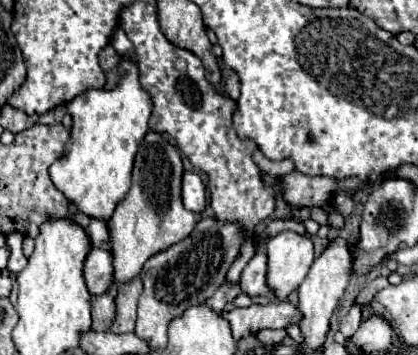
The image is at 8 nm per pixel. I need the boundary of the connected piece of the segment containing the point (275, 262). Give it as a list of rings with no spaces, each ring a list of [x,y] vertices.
[[[283,231],[267,241],[269,289],[277,299],[289,297],[309,273],[313,263],[313,243],[307,235]]]

